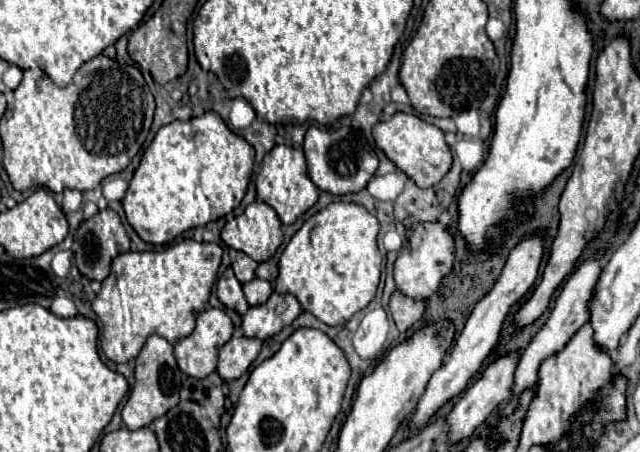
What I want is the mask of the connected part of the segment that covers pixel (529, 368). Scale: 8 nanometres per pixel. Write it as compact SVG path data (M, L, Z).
M597 252L595 256L591 256L589 260L585 260L577 272L565 282L563 290L561 290L561 296L555 300L555 306L553 306L553 312L549 316L549 320L545 322L545 326L533 336L533 340L529 342L529 346L525 348L525 352L521 354L519 358L519 364L515 368L515 374L513 374L513 388L511 388L511 398L499 408L499 418L507 418L511 416L517 406L519 406L519 396L525 392L525 390L531 390L531 392L537 392L537 372L539 372L539 366L543 360L547 360L549 356L561 352L567 342L573 338L573 334L587 322L587 302L591 300L591 290L595 286L595 282L599 280L599 274L601 274L601 258L603 258L603 252Z

